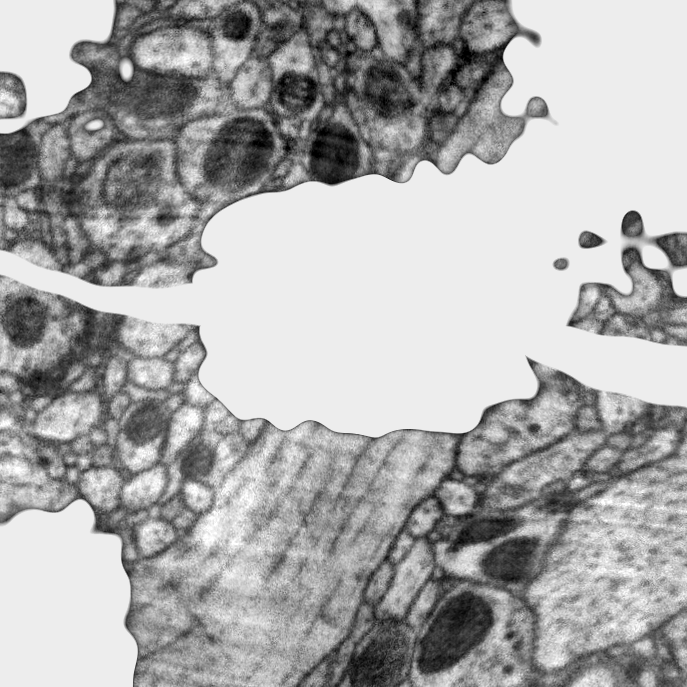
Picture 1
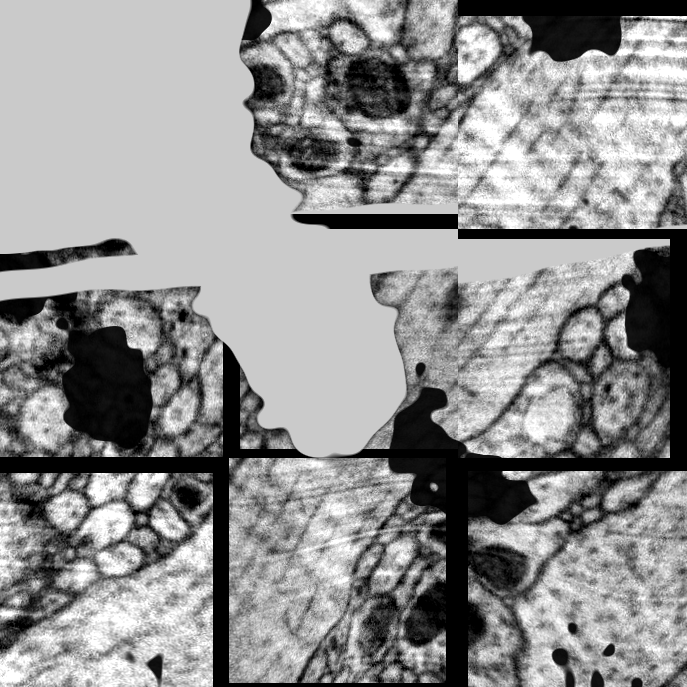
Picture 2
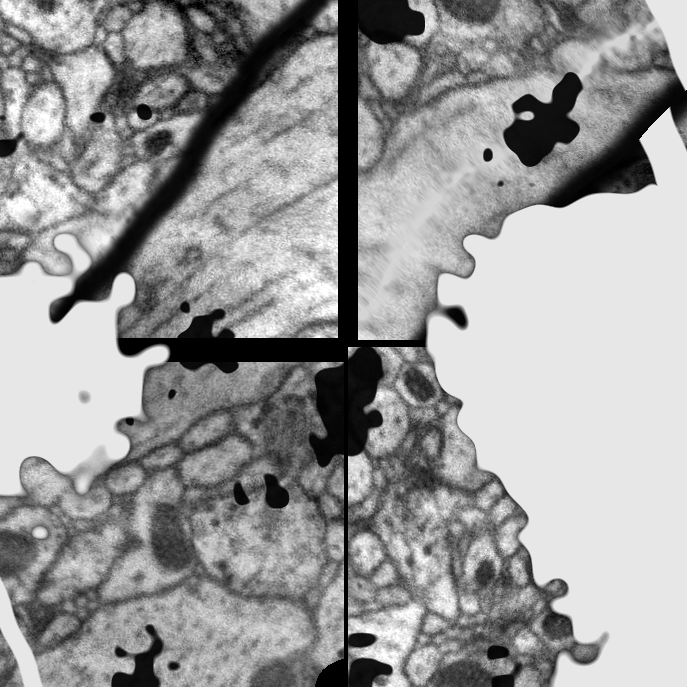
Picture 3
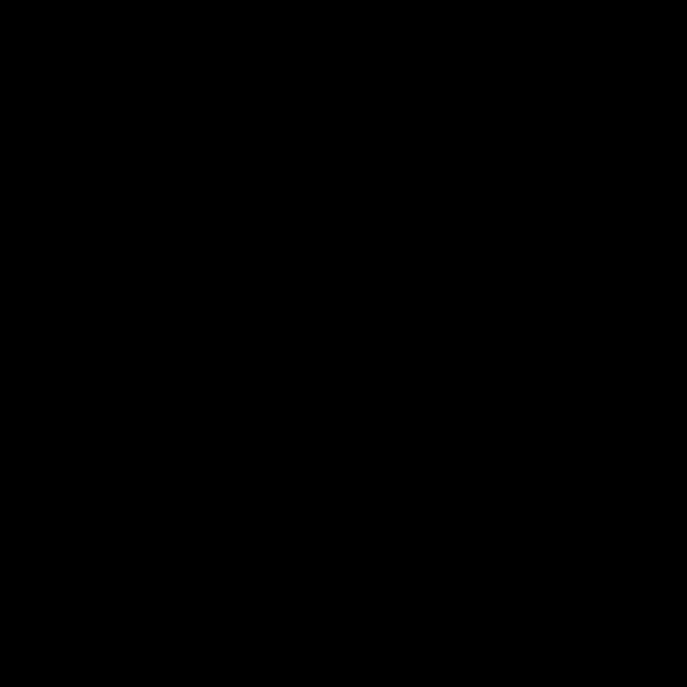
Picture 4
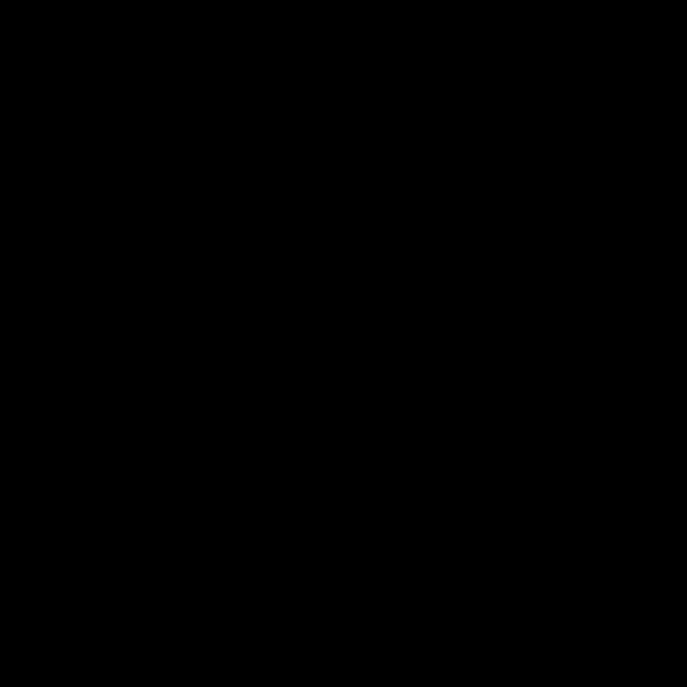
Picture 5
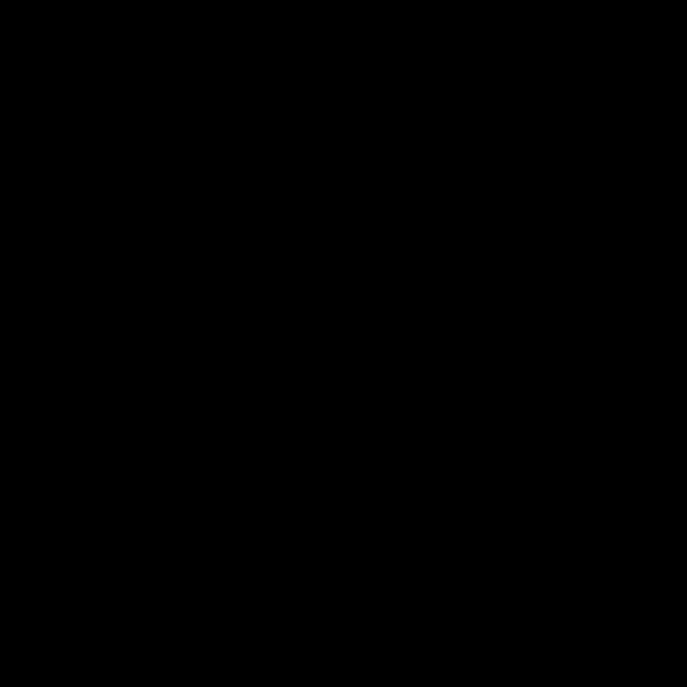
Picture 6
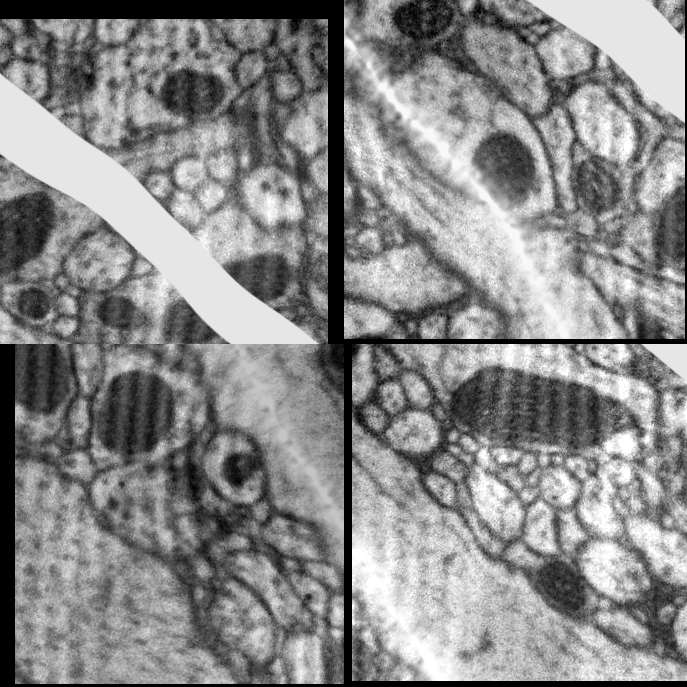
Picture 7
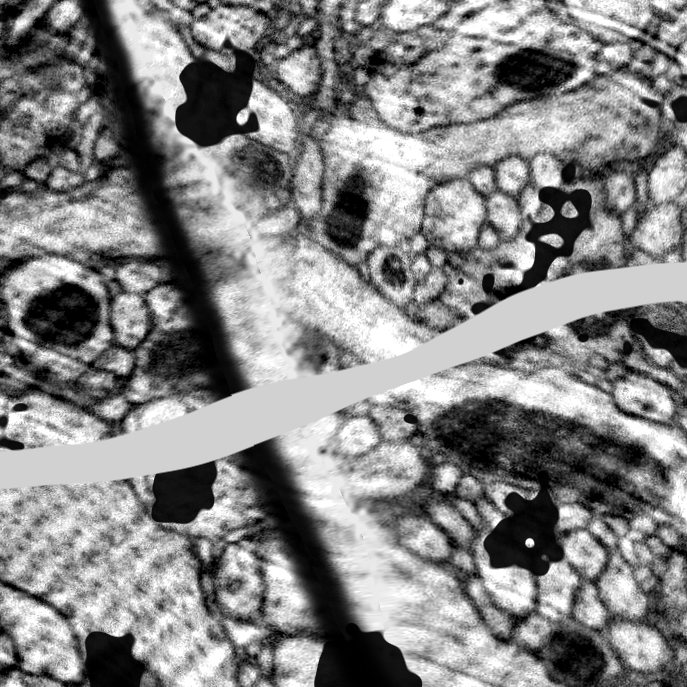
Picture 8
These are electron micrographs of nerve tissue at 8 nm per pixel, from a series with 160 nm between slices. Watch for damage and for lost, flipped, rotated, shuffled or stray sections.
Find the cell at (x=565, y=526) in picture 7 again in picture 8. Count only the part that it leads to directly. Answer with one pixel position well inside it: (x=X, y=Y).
(x=588, y=612)

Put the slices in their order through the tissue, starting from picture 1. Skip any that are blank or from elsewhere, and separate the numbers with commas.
1, 2, 3, 7, 8

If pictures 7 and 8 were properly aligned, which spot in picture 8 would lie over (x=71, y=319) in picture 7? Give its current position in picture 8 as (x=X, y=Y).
(x=427, y=285)

